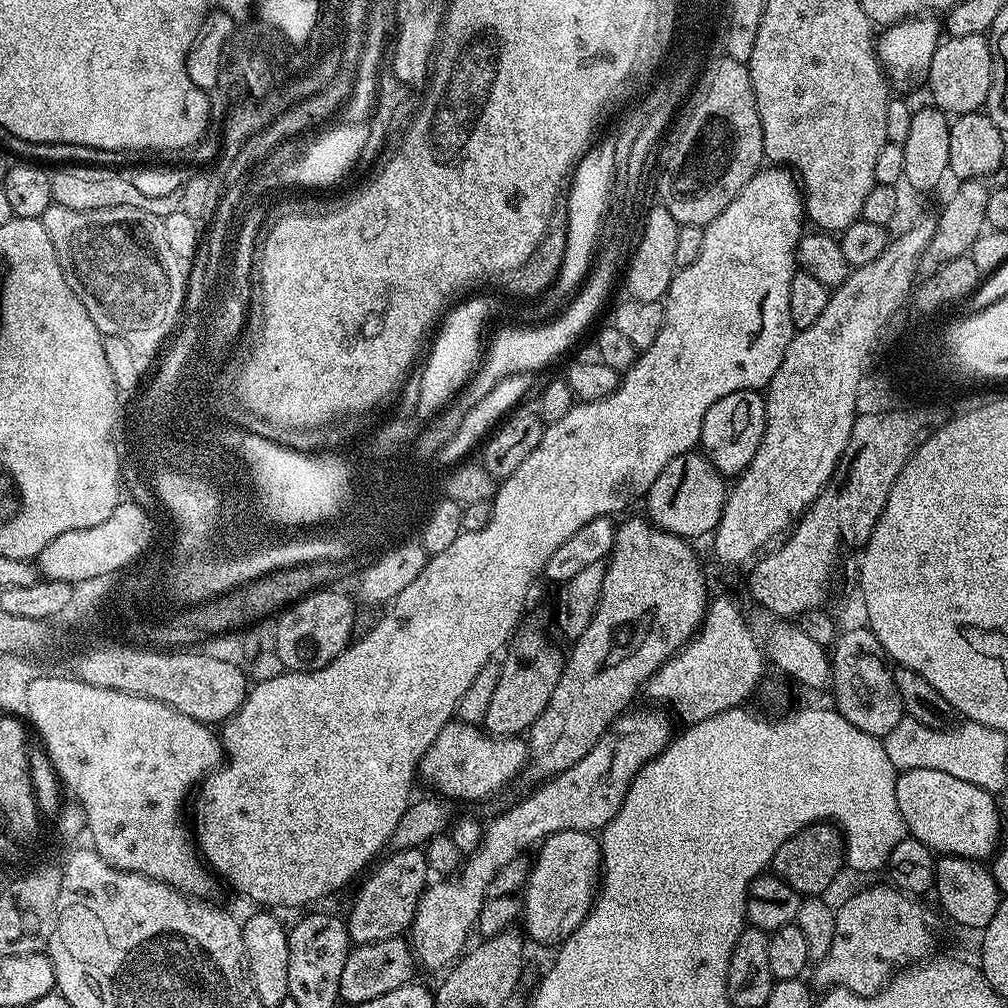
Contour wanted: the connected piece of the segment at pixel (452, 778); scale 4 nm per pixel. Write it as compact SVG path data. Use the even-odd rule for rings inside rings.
M453 722L445 726L438 738L434 738L430 750L426 750L420 760L418 772L441 792L441 797L484 800L502 791L519 772L521 775L525 771L530 760L530 748L522 741L520 738L493 738L483 727Z

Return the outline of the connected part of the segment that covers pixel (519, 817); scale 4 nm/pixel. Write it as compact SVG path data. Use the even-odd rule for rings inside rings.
M625 712L605 730L594 750L590 750L582 762L533 787L536 789L525 800L518 801L501 816L487 821L478 850L471 852L463 861L458 875L453 874L436 882L440 884L429 883L420 895L410 929L415 963L419 967L421 964L424 968L444 970L460 959L469 947L468 935L473 935L490 882L494 882L494 876L502 870L502 866L519 859L528 847L531 849L562 830L595 833L607 826L614 814L618 814L626 798L626 790L638 770L668 747L674 735L673 721L669 720L651 716L648 712Z

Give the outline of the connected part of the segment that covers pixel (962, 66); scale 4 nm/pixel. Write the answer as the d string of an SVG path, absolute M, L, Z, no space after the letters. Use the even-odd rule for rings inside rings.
M953 36L936 45L934 62L926 88L932 91L931 103L949 117L979 112L988 103L992 81L992 45L984 36Z

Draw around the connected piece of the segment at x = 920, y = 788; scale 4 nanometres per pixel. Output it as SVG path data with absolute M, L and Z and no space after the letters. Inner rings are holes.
M942 770L900 772L896 778L896 793L898 810L902 810L902 818L911 839L922 842L933 853L961 856L981 862L987 861L995 853L1002 833L1001 809L993 793L970 782L962 782L962 778L942 774Z

